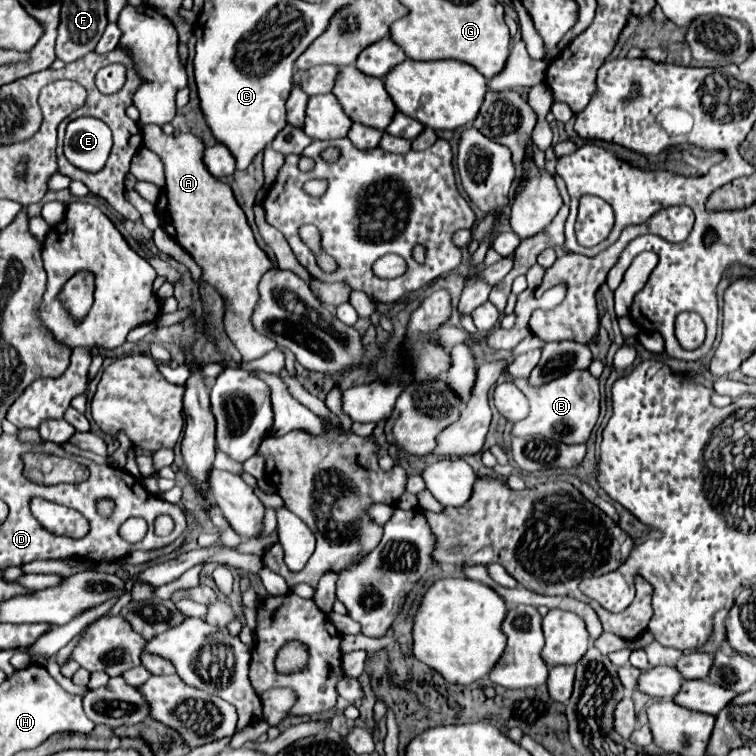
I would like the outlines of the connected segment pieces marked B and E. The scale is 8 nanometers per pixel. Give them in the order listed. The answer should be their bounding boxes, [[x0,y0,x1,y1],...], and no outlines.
[[504,369,600,445],[63,117,112,173]]

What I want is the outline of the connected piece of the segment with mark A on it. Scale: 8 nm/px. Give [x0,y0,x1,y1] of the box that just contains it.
[142,125,276,361]

